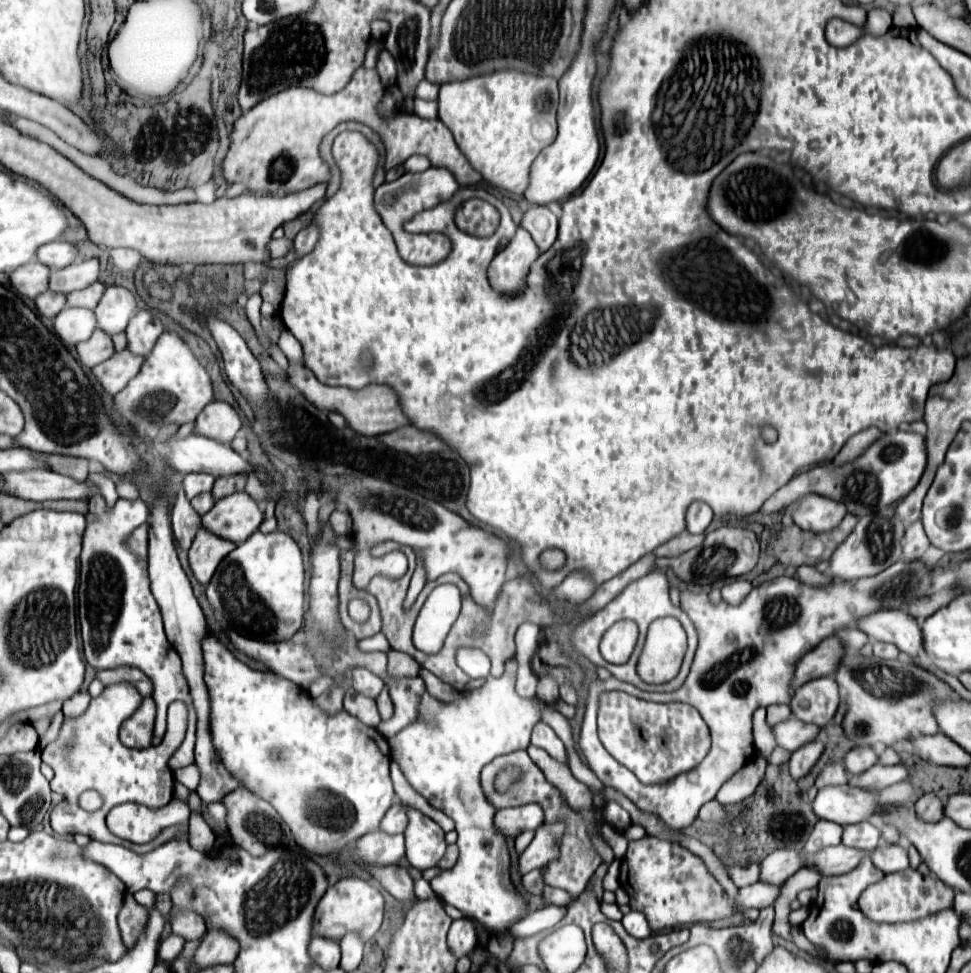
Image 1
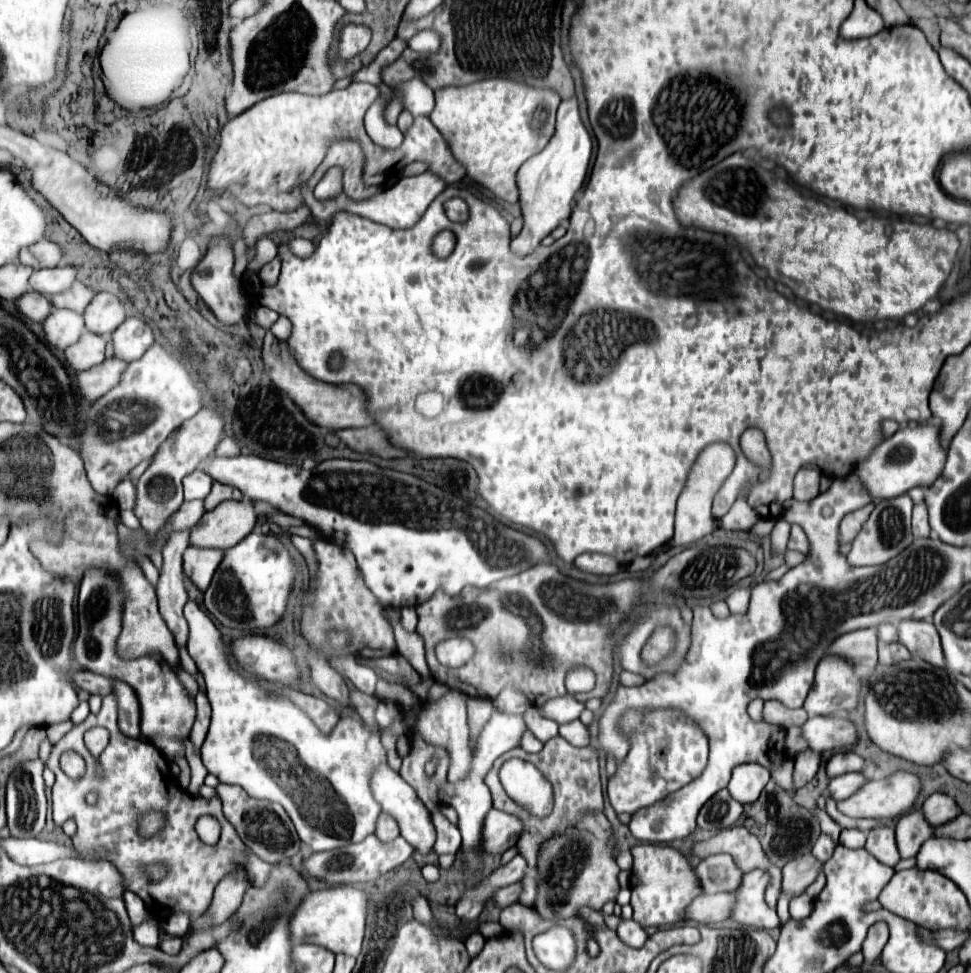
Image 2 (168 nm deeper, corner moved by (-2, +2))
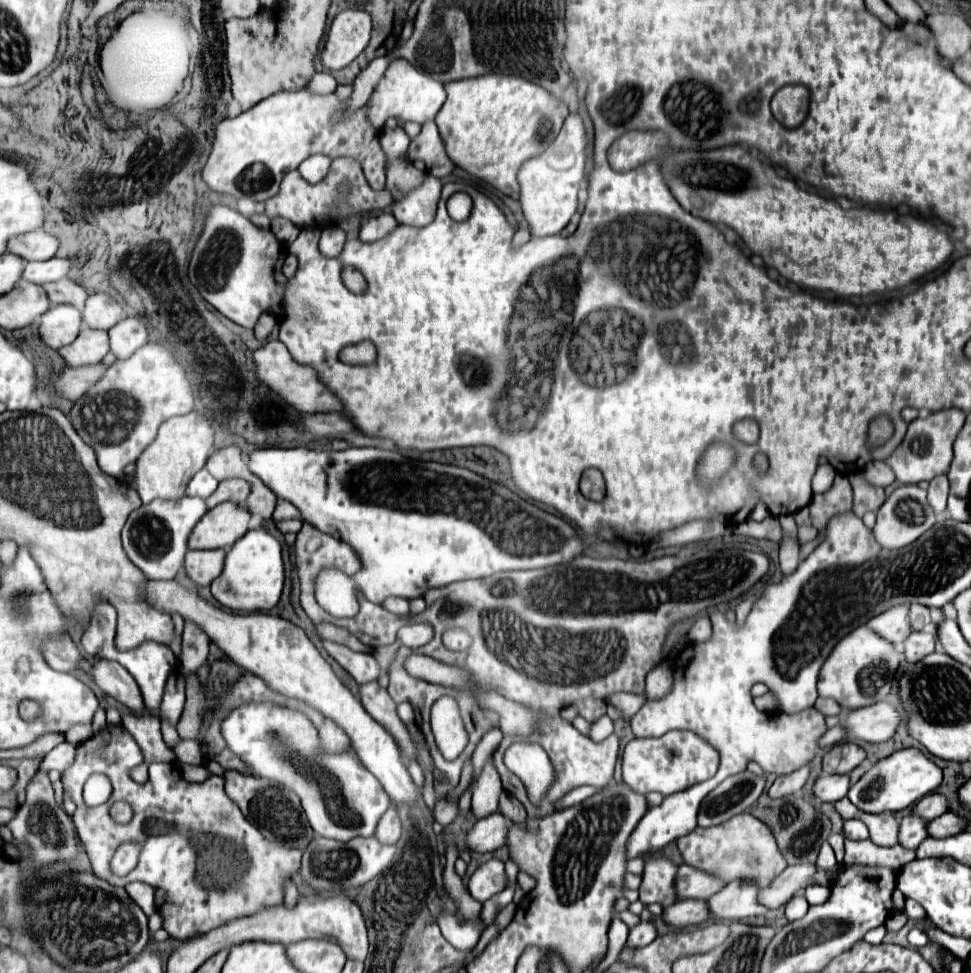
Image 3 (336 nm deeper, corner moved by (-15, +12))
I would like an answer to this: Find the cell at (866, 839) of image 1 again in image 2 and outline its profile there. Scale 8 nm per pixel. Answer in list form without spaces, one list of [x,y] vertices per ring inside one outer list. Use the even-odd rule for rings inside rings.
[[[845,828],[841,830],[841,836],[839,836],[839,844],[843,844],[845,848],[863,848],[867,842],[867,832],[861,832],[857,828]]]

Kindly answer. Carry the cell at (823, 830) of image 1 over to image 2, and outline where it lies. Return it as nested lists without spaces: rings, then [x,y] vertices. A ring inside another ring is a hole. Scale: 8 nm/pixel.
[[[821,834],[819,838],[817,838],[817,842],[815,842],[815,846],[813,846],[813,854],[817,856],[817,860],[823,860],[823,862],[827,862],[831,856],[833,856],[833,850],[835,850],[835,842],[833,842],[833,838],[831,836],[827,836],[827,834]]]

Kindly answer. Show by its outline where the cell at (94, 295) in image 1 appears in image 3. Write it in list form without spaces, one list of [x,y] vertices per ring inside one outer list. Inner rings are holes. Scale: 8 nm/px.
[[[62,278],[58,282],[44,284],[42,288],[48,294],[50,308],[54,308],[58,304],[70,304],[70,306],[76,306],[78,310],[82,310],[84,308],[84,302],[88,298],[86,290],[80,284],[76,284],[74,280],[70,280],[70,278]]]

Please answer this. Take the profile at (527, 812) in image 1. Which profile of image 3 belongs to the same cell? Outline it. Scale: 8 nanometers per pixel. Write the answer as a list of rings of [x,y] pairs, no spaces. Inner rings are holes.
[[[496,812],[482,820],[476,820],[476,824],[464,838],[464,846],[474,852],[494,852],[506,842],[506,832],[508,820],[500,812]]]

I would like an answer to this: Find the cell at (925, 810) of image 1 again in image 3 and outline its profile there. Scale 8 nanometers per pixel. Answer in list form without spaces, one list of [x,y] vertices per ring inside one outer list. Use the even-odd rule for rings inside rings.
[[[916,814],[904,816],[900,820],[900,830],[898,830],[898,844],[906,850],[916,850],[916,846],[928,836],[926,832],[926,822],[922,818],[916,818]]]

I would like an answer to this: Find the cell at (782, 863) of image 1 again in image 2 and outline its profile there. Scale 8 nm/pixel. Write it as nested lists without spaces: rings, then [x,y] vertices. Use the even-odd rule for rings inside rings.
[[[751,870],[743,876],[743,884],[739,886],[737,894],[739,894],[739,902],[735,904],[735,912],[733,912],[733,920],[741,922],[741,924],[747,924],[747,926],[755,926],[755,928],[781,928],[781,920],[777,916],[777,912],[773,908],[769,908],[765,902],[763,902],[763,892],[769,884],[769,874],[763,872],[763,870]]]

